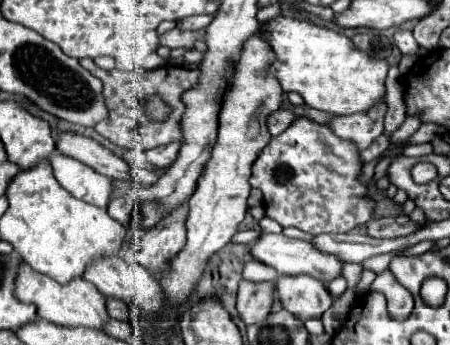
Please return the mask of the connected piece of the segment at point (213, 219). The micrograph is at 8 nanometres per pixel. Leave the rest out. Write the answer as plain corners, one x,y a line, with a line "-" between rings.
266,22
260,24
254,36
246,40
234,70
228,76
228,88
222,96
222,108
218,112
218,138
216,146
210,152
210,160
206,162
202,176
198,178
198,186
194,194
188,198
188,242
182,252
174,258
174,264
166,276
162,276
160,286
166,292
166,302
186,300
190,292
194,292
206,260
218,252
222,246
230,242
230,238
238,232
238,224
246,216
246,198
250,194
250,170
262,148
270,142
270,132
266,128
266,116
276,112
282,106
282,88
278,88
278,80
270,76
270,64
274,64
274,54
270,52
270,44
262,36

